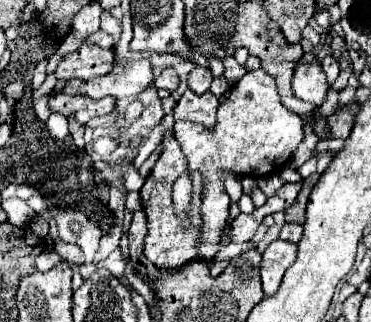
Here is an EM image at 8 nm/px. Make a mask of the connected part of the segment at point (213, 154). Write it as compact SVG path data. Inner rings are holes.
M256 70L242 76L230 90L226 102L218 108L218 122L214 132L200 124L176 122L174 134L186 154L188 168L198 170L204 176L204 196L202 196L202 240L198 246L198 256L212 260L216 254L216 244L220 240L222 228L226 226L228 214L228 194L224 182L220 180L220 170L232 170L238 176L266 176L278 172L294 154L294 150L304 140L304 120L286 110L278 98L274 78L270 74ZM222 200L222 202L216 202Z

